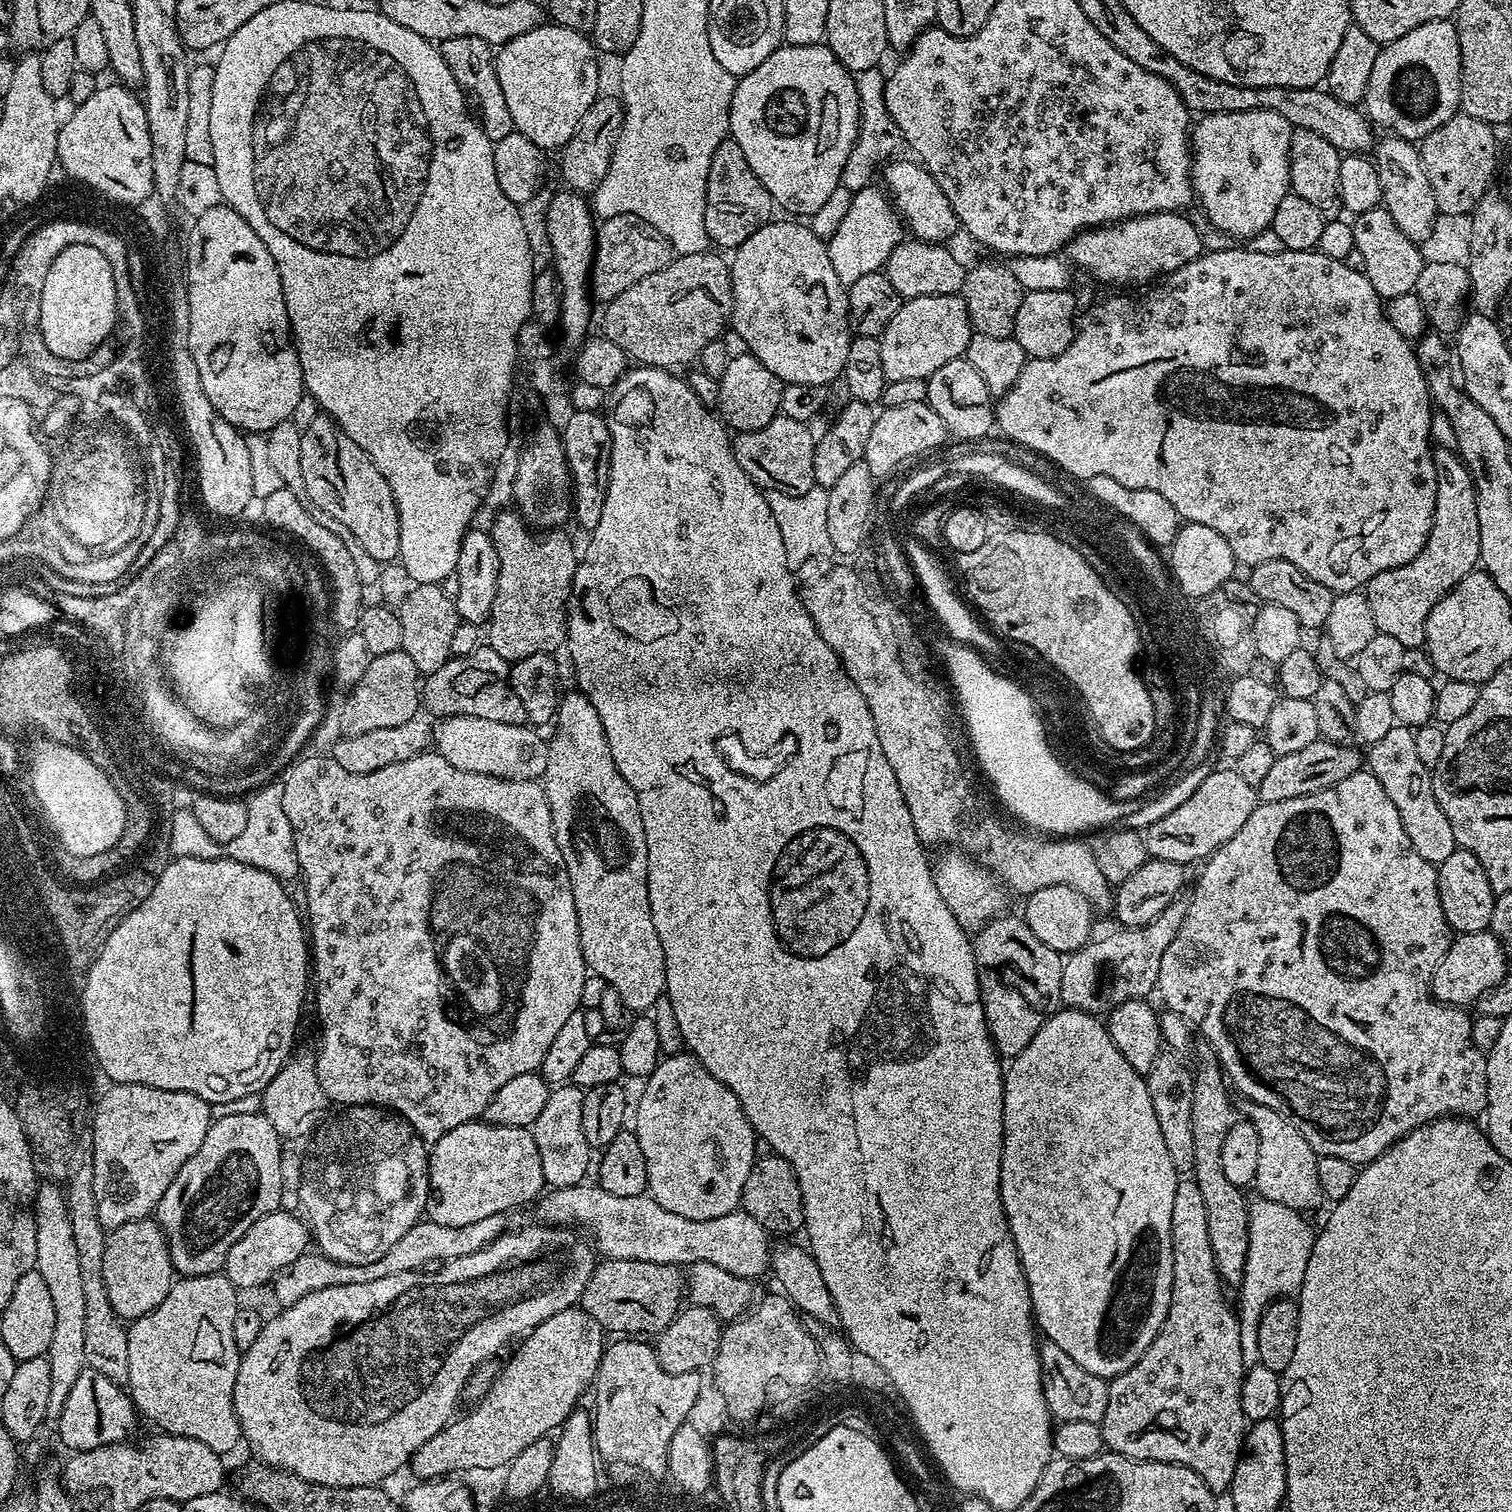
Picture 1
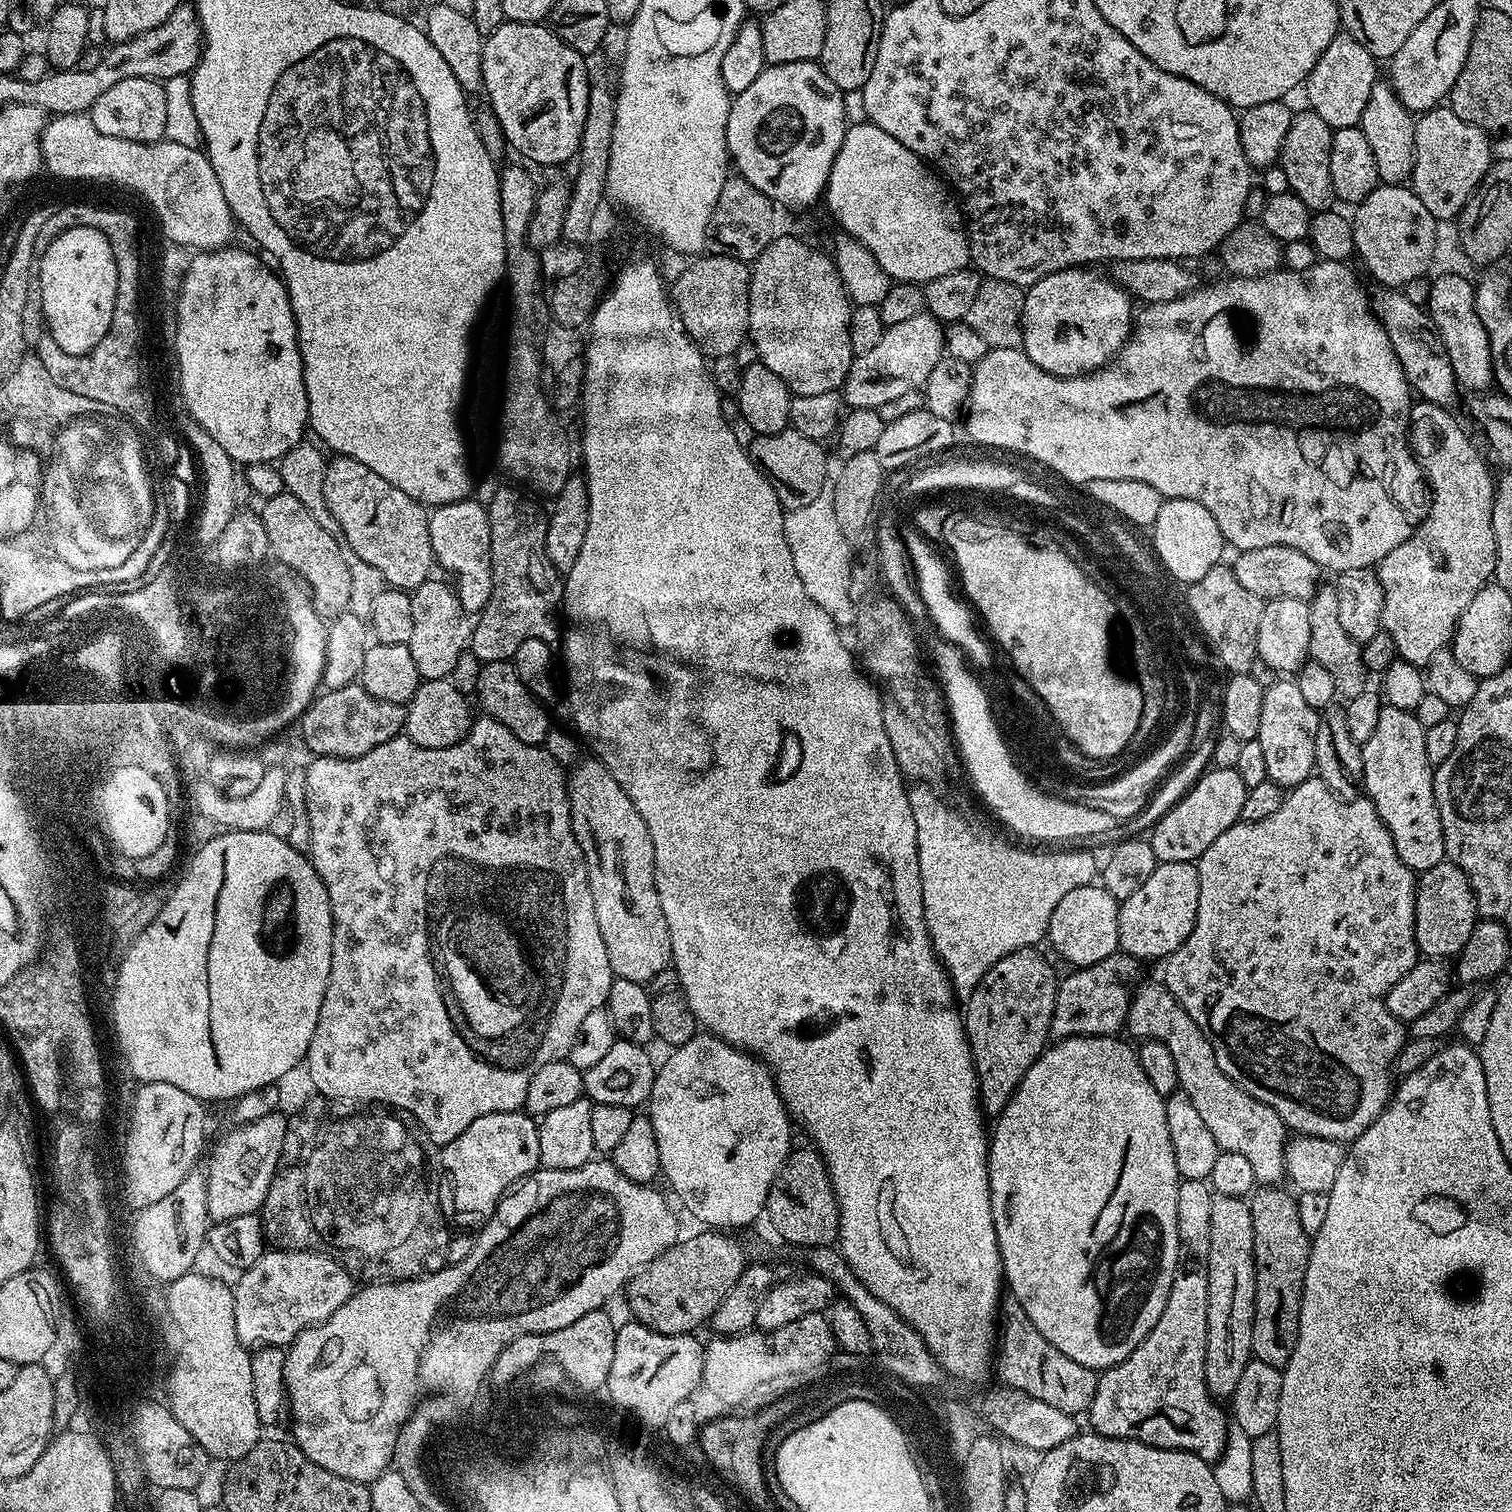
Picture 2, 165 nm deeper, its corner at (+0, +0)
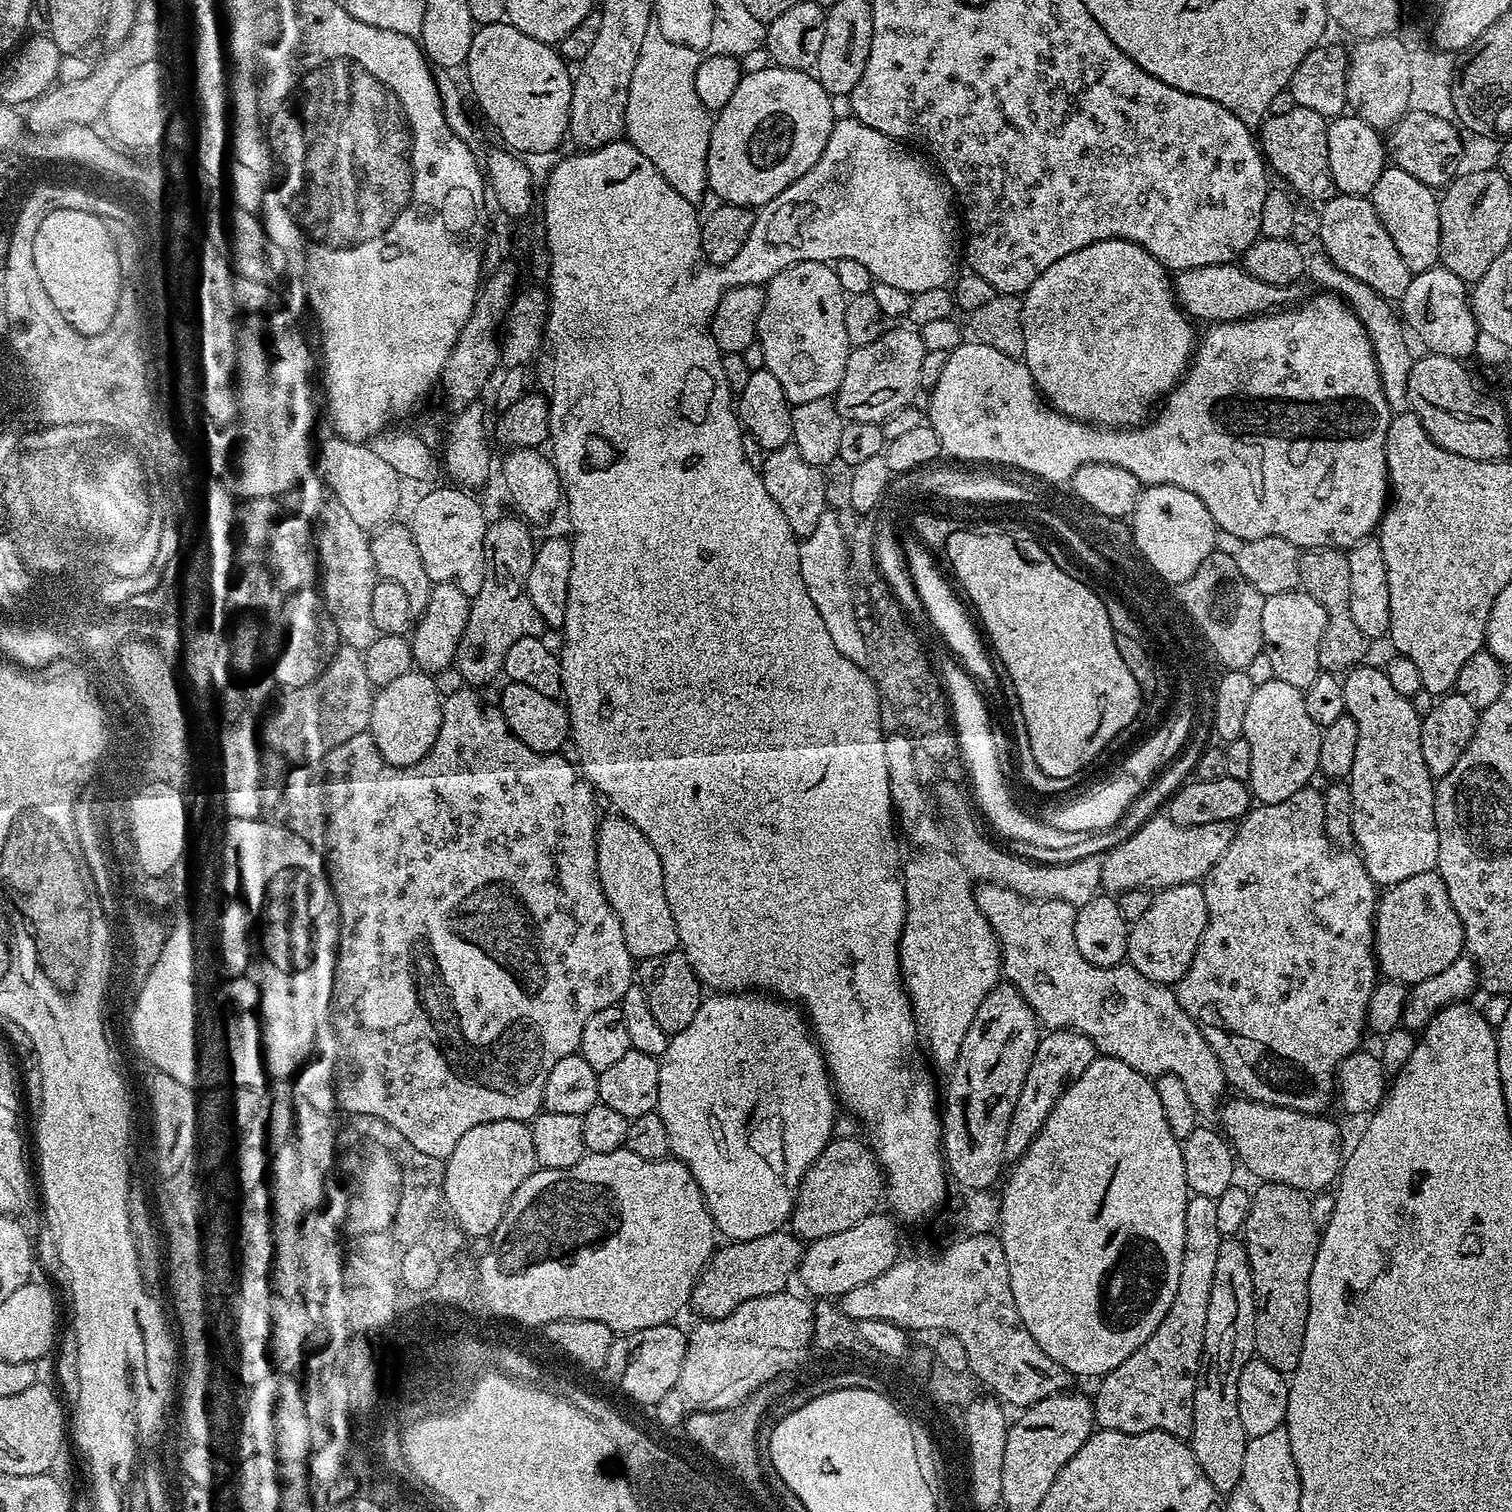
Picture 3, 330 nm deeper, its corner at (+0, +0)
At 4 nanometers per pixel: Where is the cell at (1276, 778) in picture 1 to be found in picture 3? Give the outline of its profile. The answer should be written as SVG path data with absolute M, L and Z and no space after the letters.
M1157 814L1133 834L1126 843L1111 849L1102 860L1102 888L1105 893L1119 894L1130 888L1146 888L1159 890L1173 888L1183 884L1194 884L1203 881L1208 871L1226 854L1226 846L1234 842L1234 834L1238 827L1237 821L1206 822L1202 826L1182 826L1169 820L1167 815Z

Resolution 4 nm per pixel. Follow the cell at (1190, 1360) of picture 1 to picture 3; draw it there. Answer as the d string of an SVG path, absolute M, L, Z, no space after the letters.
M1189 1195L1182 1274L1178 1274L1174 1302L1170 1302L1166 1318L1158 1322L1158 1330L1154 1330L1154 1334L1150 1334L1150 1338L1146 1338L1146 1342L1126 1358L1126 1362L1110 1370L1099 1381L1100 1389L1094 1395L1092 1405L1097 1429L1126 1434L1165 1432L1181 1438L1191 1437L1194 1390L1204 1358L1206 1310L1210 1310L1210 1289L1214 1286L1221 1239L1216 1201Z

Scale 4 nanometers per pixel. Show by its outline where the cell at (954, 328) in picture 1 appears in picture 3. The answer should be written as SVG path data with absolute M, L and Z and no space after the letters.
M903 326L904 328L889 327L874 342L870 342L861 348L852 348L848 353L846 362L846 374L842 374L840 388L836 391L835 402L836 409L845 421L854 422L874 422L880 424L894 410L905 408L907 404L913 403L912 395L918 392L920 388L920 371L922 370L922 358L926 351L919 331L912 326Z

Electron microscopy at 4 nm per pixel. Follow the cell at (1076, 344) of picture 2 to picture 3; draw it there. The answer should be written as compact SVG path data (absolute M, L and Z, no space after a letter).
M1103 240L1094 242L1090 246L1082 246L1082 250L1074 250L1074 254L1066 254L1066 258L1058 258L1058 262L1054 262L1054 266L1047 268L1028 287L1027 292L1023 293L1022 303L1024 306L1024 337L1026 338L1026 350L1022 357L1024 365L1030 370L1041 396L1052 407L1057 408L1062 415L1072 420L1082 420L1086 424L1101 428L1135 428L1143 425L1149 419L1158 398L1171 392L1188 370L1194 351L1193 321L1176 302L1169 269L1163 268L1147 250L1134 242Z

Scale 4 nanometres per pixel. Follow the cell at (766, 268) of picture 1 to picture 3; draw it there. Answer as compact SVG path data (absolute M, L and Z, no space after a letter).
M798 262L769 280L764 288L764 305L758 318L756 339L762 346L764 367L782 386L789 404L814 402L814 398L832 398L840 388L842 374L846 374L846 362L850 345L846 338L846 294L838 282L838 274L831 263Z

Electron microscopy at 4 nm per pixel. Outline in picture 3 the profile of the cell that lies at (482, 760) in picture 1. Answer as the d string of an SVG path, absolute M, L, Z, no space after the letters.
M423 670L402 674L402 678L383 685L372 697L370 731L382 758L399 768L418 762L428 753L438 738L444 706L442 692L436 689L431 675Z

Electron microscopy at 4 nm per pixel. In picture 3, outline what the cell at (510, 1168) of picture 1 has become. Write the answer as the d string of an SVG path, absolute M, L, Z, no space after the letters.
M499 1120L474 1126L474 1130L466 1130L466 1134L458 1138L458 1146L454 1146L454 1154L448 1156L444 1166L444 1202L447 1211L454 1217L460 1231L469 1237L491 1236L498 1222L502 1222L514 1190L518 1190L518 1186L522 1186L522 1182L526 1182L528 1175L537 1167L532 1129L525 1121Z

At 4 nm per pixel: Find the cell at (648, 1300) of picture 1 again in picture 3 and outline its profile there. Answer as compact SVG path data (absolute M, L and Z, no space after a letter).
M788 1230L762 1234L758 1238L737 1240L717 1247L692 1288L691 1311L701 1312L704 1320L729 1316L750 1298L773 1296L789 1287L788 1279L797 1275L805 1245L799 1236Z

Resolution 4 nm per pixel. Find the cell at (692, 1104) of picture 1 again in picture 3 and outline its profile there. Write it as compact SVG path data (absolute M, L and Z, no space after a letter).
M756 990L708 994L701 999L698 1014L694 1014L690 1026L669 1039L659 1061L656 1106L662 1122L666 1122L666 1134L670 1138L669 1153L675 1159L681 1160L690 1170L690 1174L694 1174L694 1182L698 1182L702 1190L708 1212L716 1223L717 1233L721 1237L728 1236L724 1238L735 1242L781 1231L789 1223L792 1207L796 1204L796 1192L800 1189L806 1170L818 1158L818 1154L822 1154L829 1140L833 1139L832 1127L836 1124L836 1108L838 1109L838 1097L833 1088L832 1077L828 1075L828 1065L824 1063L824 1054L806 1023L805 1013L795 1003L785 1002L771 994L761 994Z

